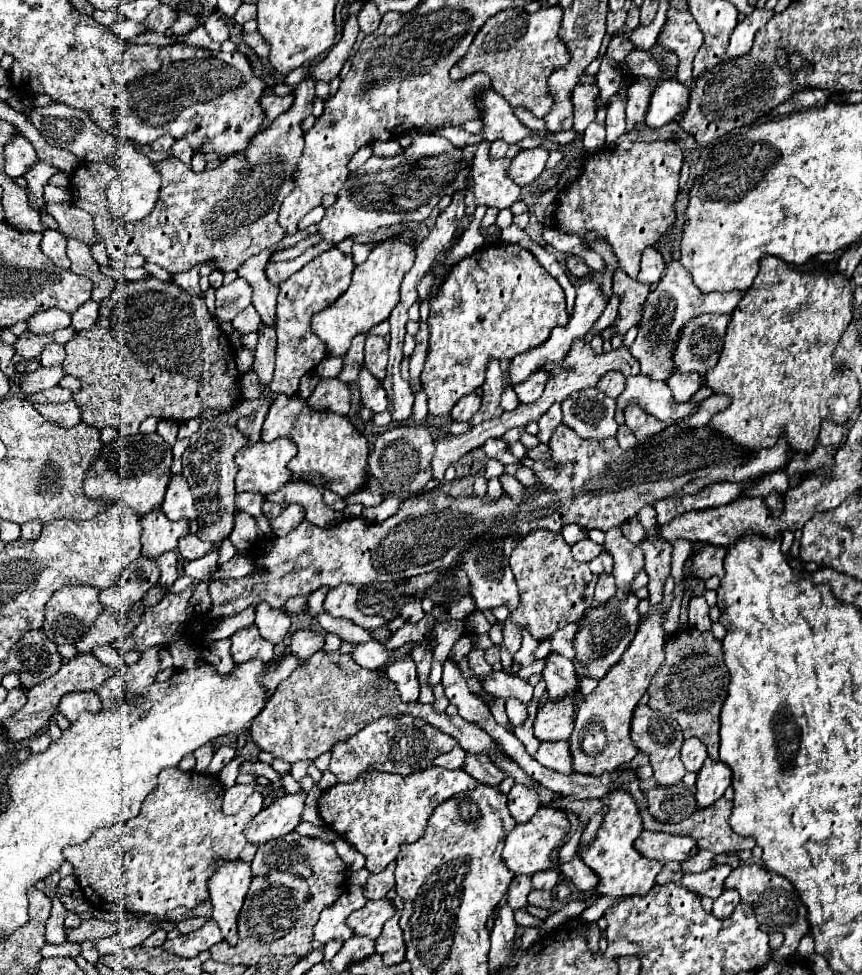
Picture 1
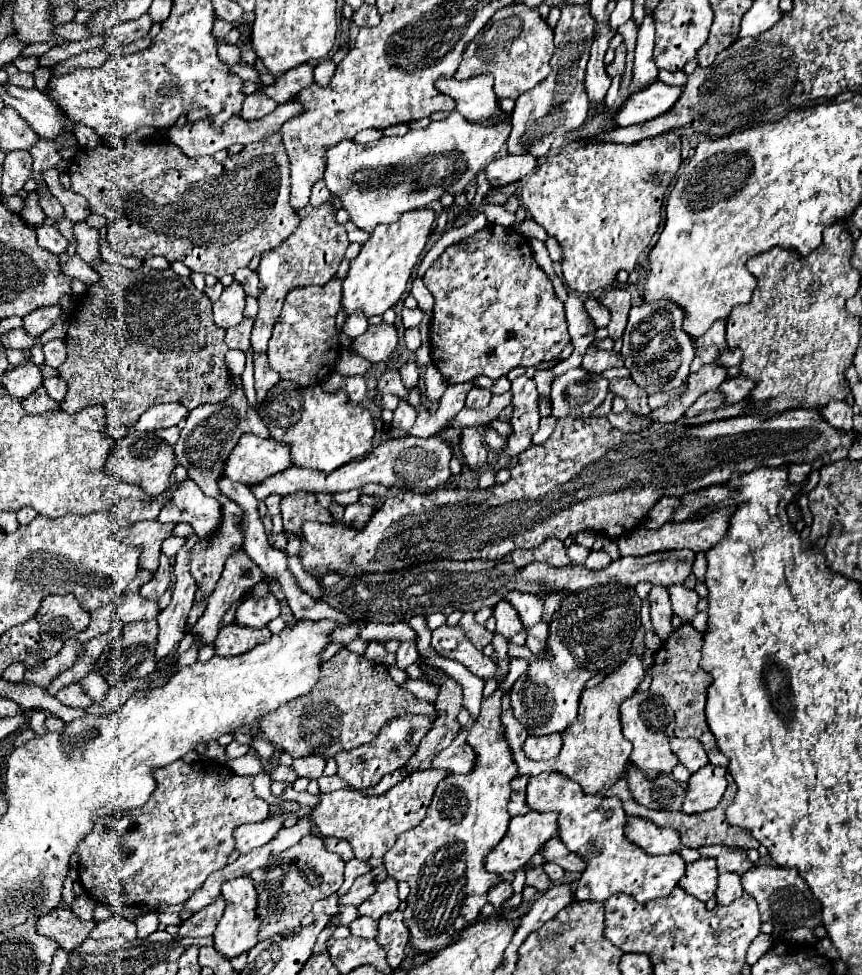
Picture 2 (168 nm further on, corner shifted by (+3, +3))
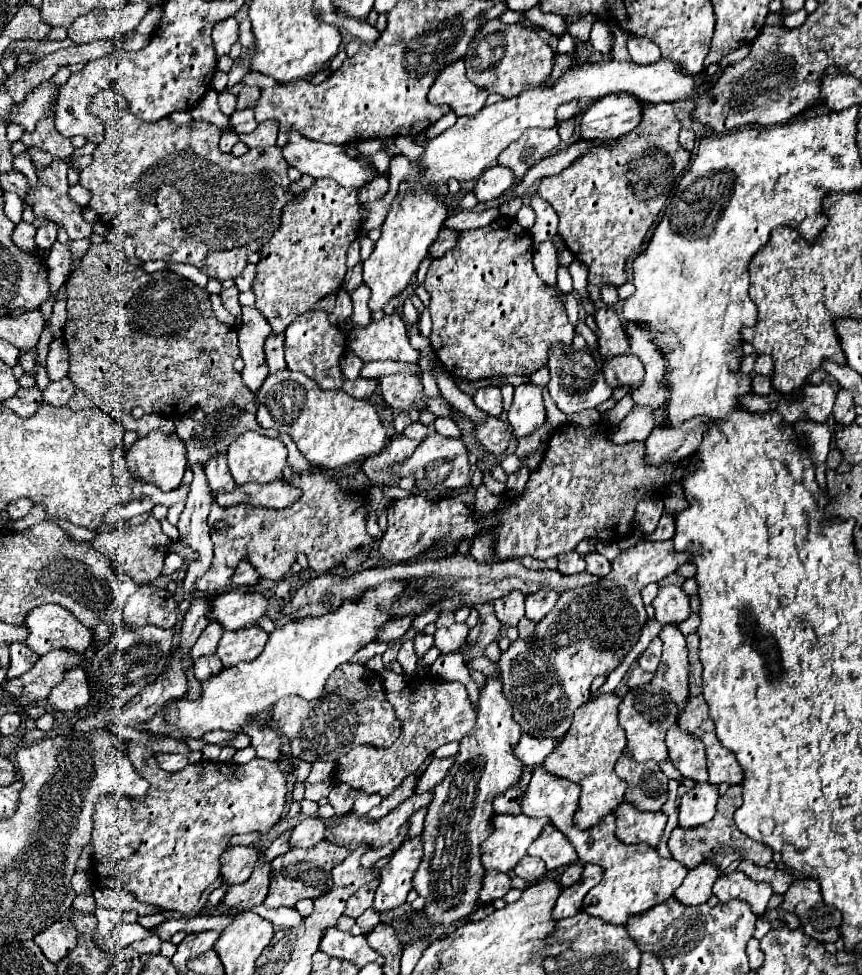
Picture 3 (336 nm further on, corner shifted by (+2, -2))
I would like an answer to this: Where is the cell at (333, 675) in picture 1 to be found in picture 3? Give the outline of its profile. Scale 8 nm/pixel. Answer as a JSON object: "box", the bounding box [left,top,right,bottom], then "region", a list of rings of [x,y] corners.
{"box":[272,663,402,763],"region":[[[360,663],[340,665],[326,681],[322,697],[316,701],[304,701],[302,697],[280,699],[272,707],[272,721],[276,729],[288,737],[292,755],[308,763],[336,761],[358,745],[372,745],[378,749],[390,747],[398,739],[402,727],[392,703],[386,699],[382,677]]]}

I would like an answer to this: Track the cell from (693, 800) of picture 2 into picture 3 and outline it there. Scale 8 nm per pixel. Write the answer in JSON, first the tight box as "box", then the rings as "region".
{"box":[680,783,718,827],"region":[[[696,783],[690,791],[686,791],[680,799],[680,827],[698,827],[710,821],[716,813],[718,801],[718,785],[712,783]]]}

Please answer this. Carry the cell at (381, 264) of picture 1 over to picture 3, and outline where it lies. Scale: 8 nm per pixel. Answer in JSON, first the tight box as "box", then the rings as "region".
{"box":[362,189,446,311],"region":[[[416,189],[412,195],[396,195],[386,221],[382,223],[382,237],[374,243],[372,255],[362,263],[364,285],[370,289],[370,311],[382,311],[390,299],[408,287],[420,261],[428,255],[428,247],[436,241],[444,221],[446,205],[436,201],[432,189]]]}

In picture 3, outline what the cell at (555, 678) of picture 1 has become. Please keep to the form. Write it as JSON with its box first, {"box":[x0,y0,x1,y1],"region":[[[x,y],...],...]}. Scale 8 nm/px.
{"box":[518,619,536,641],"region":[[[522,619],[520,621],[520,625],[518,625],[518,633],[520,633],[520,639],[524,639],[524,641],[530,641],[532,639],[532,635],[534,635],[534,629],[536,629],[536,623],[532,623],[530,619]]]}

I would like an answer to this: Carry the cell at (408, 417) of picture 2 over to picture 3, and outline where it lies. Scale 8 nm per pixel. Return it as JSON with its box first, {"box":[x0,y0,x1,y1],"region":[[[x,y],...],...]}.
{"box":[404,423,428,441],"region":[[[412,423],[412,425],[408,425],[408,427],[404,429],[404,435],[422,441],[422,439],[428,435],[428,429],[426,429],[422,423]]]}

